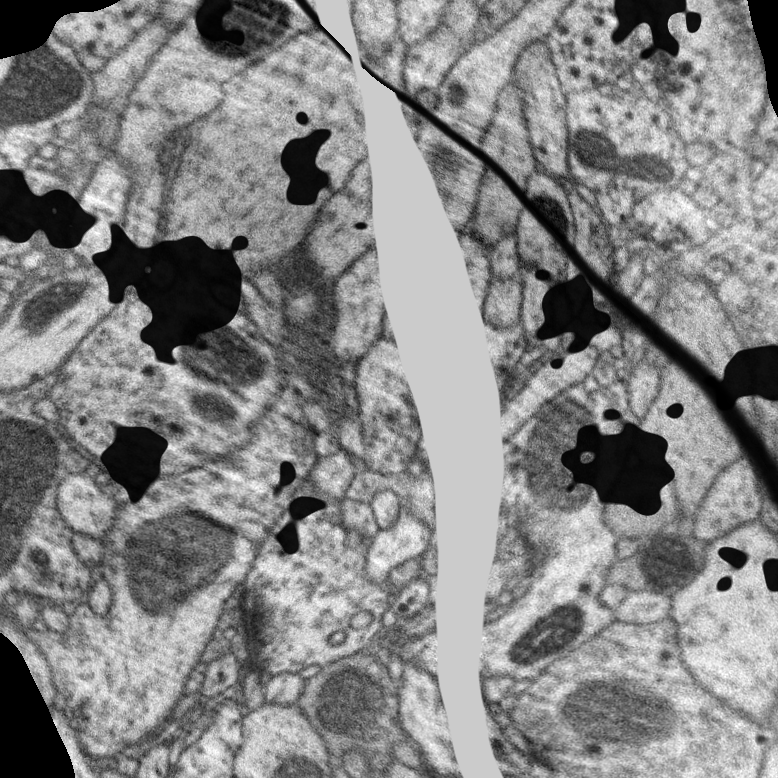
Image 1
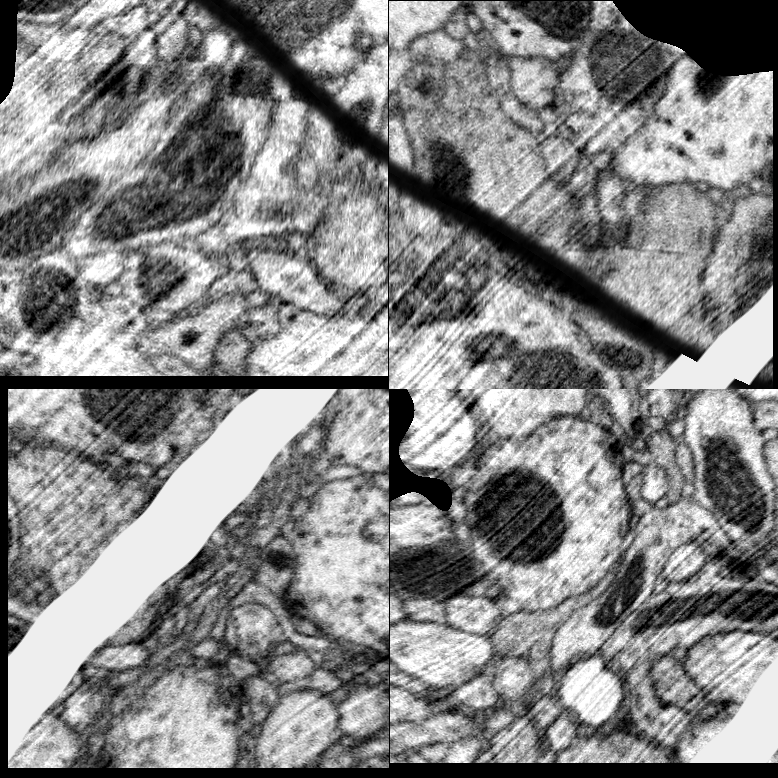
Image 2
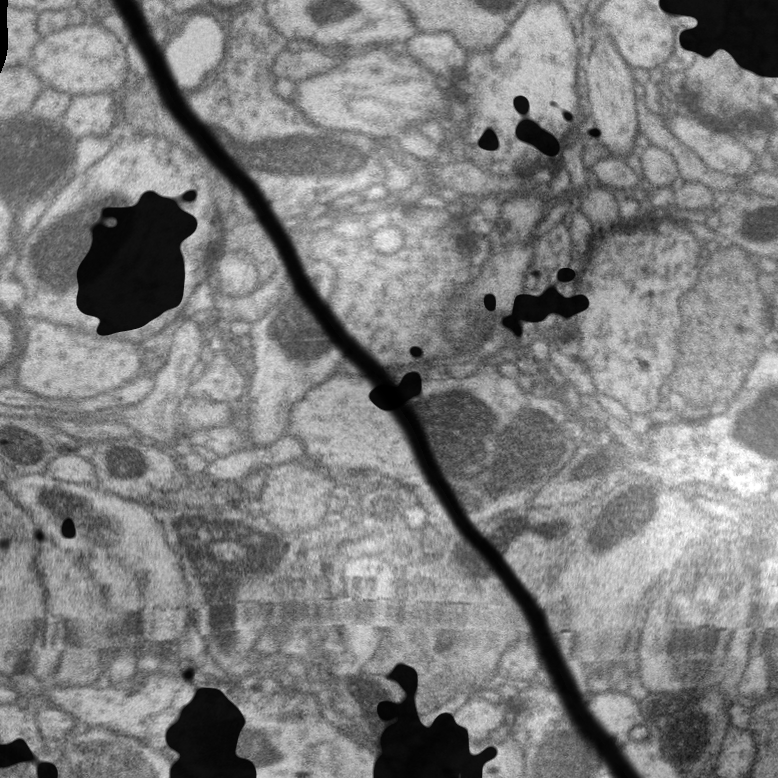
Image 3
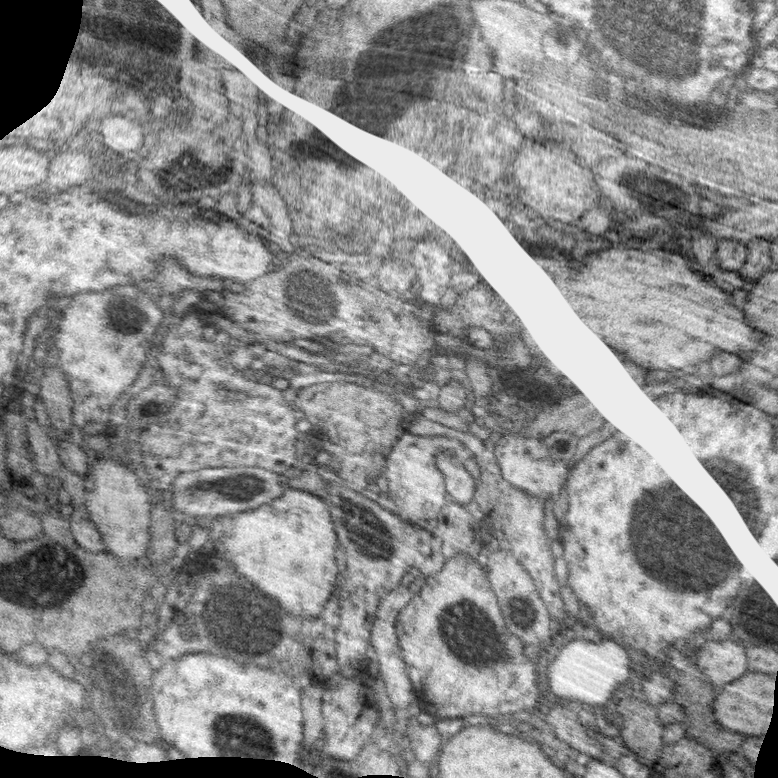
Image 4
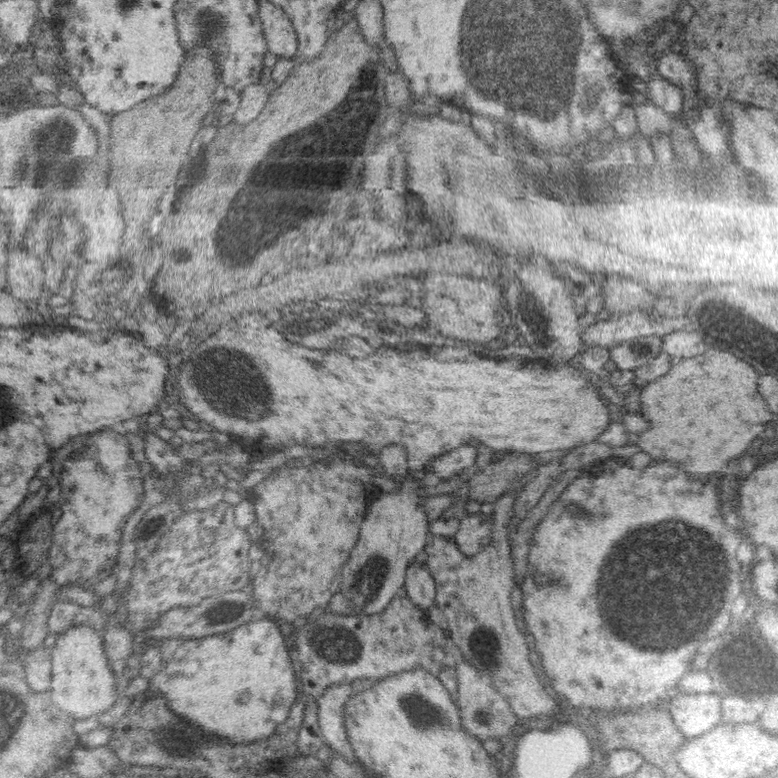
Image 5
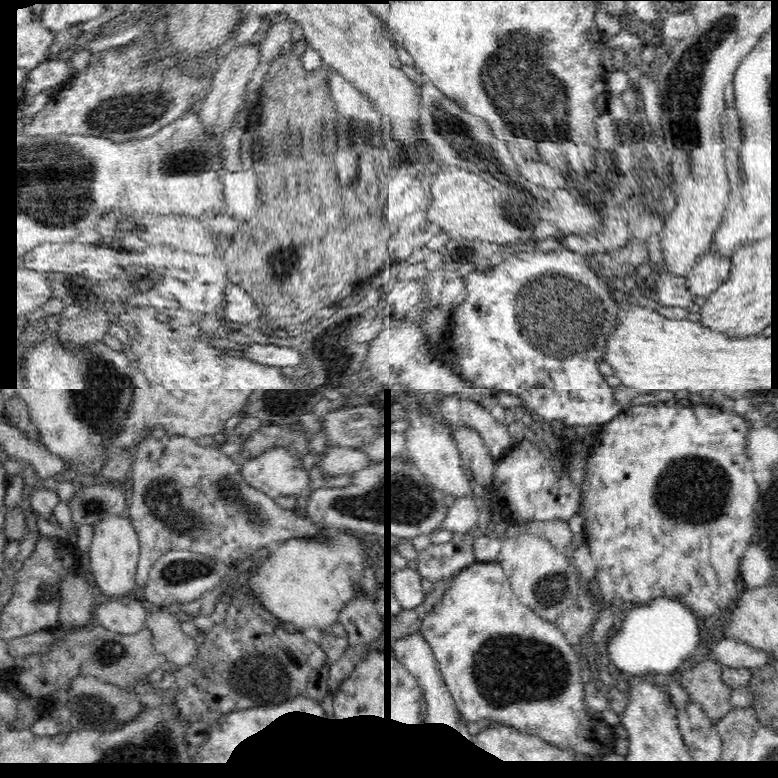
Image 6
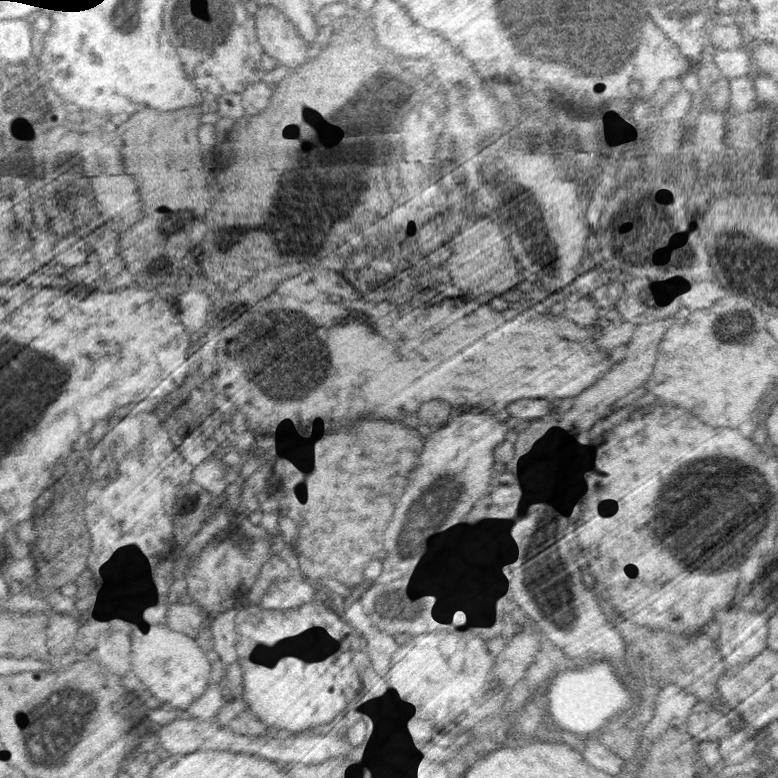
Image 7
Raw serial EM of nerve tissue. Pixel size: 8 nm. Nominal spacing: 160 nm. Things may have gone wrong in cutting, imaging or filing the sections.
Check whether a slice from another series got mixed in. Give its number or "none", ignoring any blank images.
1

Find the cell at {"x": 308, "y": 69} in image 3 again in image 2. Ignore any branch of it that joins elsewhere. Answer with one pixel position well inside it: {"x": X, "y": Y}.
{"x": 672, "y": 681}

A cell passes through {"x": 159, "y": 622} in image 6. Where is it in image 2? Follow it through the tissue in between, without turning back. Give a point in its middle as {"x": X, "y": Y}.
{"x": 293, "y": 666}

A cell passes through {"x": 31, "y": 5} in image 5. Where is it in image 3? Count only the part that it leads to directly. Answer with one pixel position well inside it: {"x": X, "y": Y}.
{"x": 736, "y": 759}

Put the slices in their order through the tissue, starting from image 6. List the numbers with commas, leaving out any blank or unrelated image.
6, 4, 5, 7, 2, 3

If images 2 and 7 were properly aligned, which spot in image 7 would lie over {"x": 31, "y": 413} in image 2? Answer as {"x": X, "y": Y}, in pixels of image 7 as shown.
{"x": 391, "y": 388}

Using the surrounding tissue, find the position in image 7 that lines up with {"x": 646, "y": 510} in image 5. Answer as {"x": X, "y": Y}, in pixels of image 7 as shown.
{"x": 690, "y": 444}

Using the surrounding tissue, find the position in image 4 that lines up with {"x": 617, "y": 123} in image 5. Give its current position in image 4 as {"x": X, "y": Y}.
{"x": 741, "y": 79}

